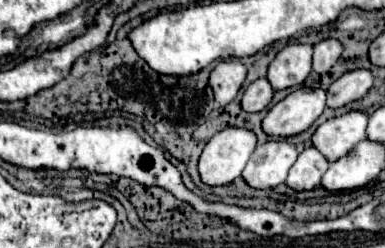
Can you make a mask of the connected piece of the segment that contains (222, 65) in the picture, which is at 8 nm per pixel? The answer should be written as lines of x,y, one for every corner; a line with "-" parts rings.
239,60
219,62
209,76
209,86
215,92
215,100
219,104
229,104
241,90
245,76
247,76
247,66
243,62

